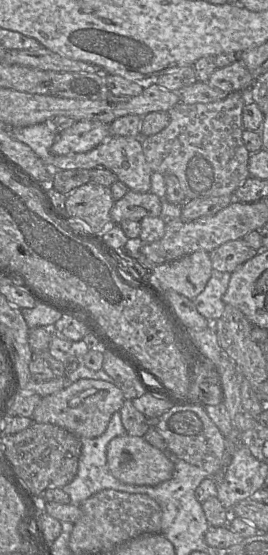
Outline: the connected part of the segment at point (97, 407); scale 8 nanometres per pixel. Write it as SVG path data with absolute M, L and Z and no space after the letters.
M80 379L62 390L42 397L32 419L36 423L59 426L80 438L97 438L107 429L112 415L125 402L121 389L115 384L96 379Z

